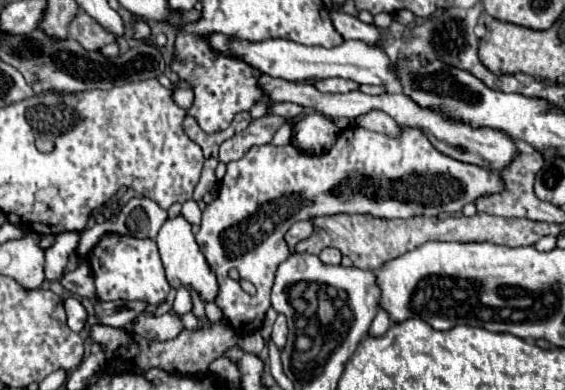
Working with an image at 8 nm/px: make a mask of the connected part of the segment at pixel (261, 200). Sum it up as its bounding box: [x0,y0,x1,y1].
[195,127,503,335]

